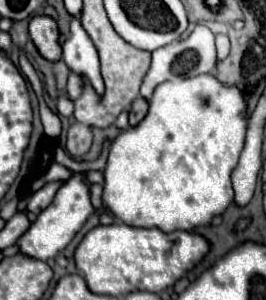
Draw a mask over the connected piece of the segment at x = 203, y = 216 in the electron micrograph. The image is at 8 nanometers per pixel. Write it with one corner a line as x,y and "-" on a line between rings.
205,73
189,79
169,79
161,83
149,99
149,111
141,123
121,131
109,149
103,171
103,203
123,223
131,227
171,231
193,231
225,213
233,201
231,171
243,151
247,131
247,101
237,85
225,85
215,75

